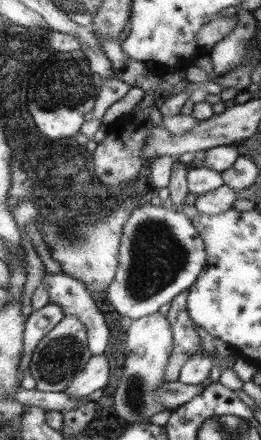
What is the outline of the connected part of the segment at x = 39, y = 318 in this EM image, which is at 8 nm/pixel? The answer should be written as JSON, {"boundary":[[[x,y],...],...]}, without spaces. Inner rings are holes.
{"boundary":[[[46,304],[46,306],[32,311],[25,320],[23,332],[23,348],[20,353],[20,363],[18,363],[18,376],[16,383],[19,384],[22,379],[24,370],[28,370],[30,366],[30,354],[33,353],[34,347],[44,334],[55,324],[62,320],[63,314],[56,304]]]}

